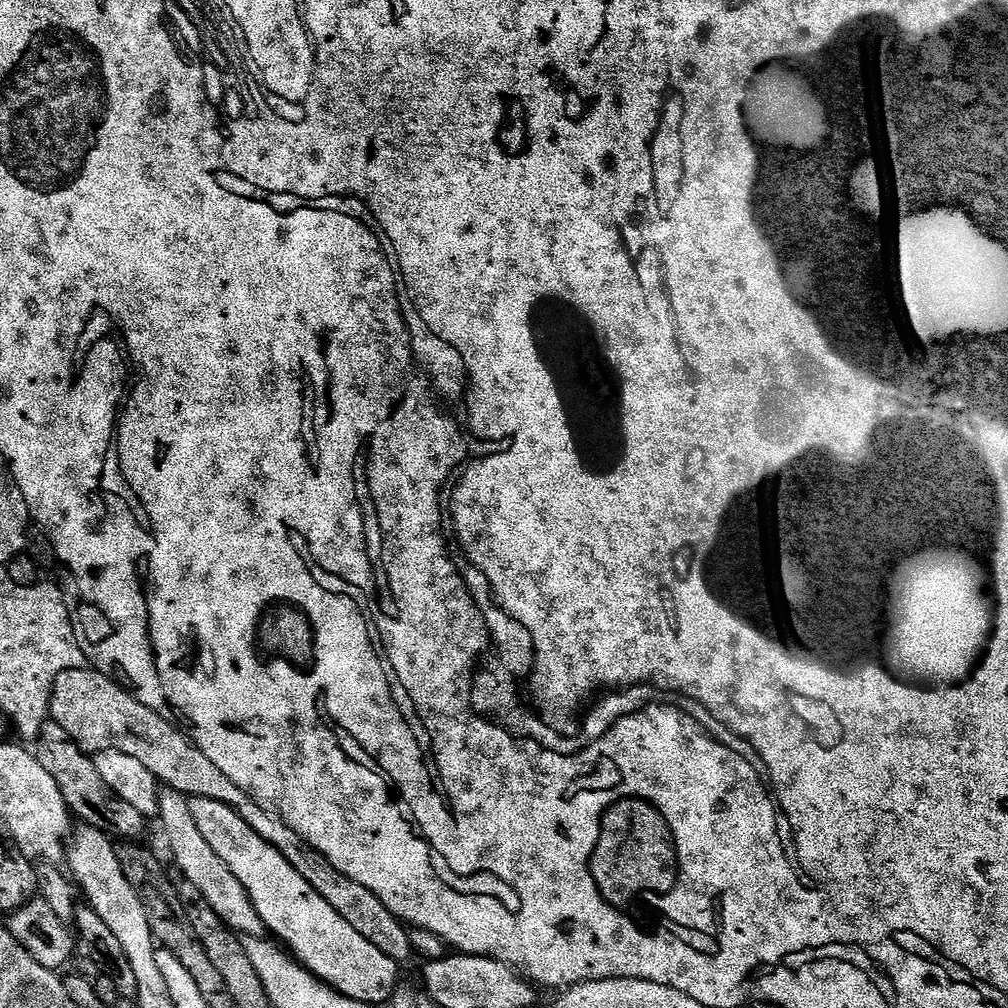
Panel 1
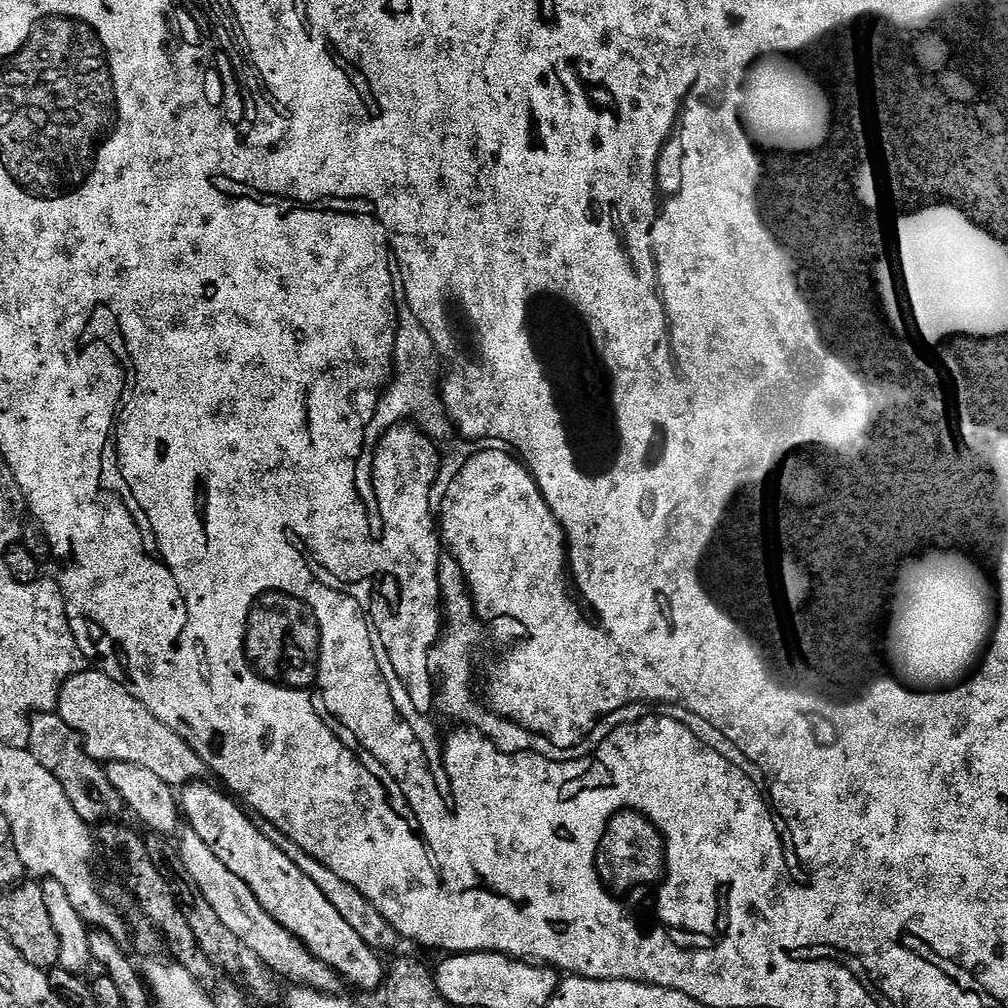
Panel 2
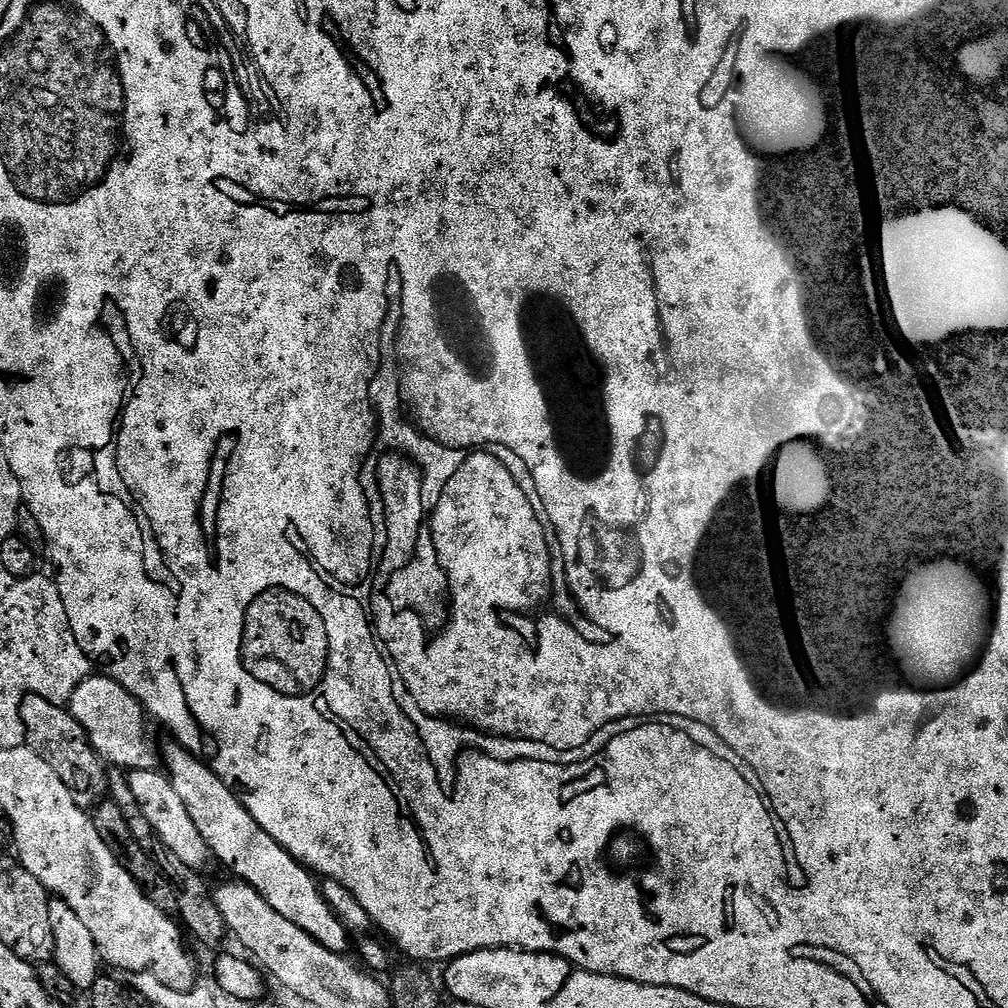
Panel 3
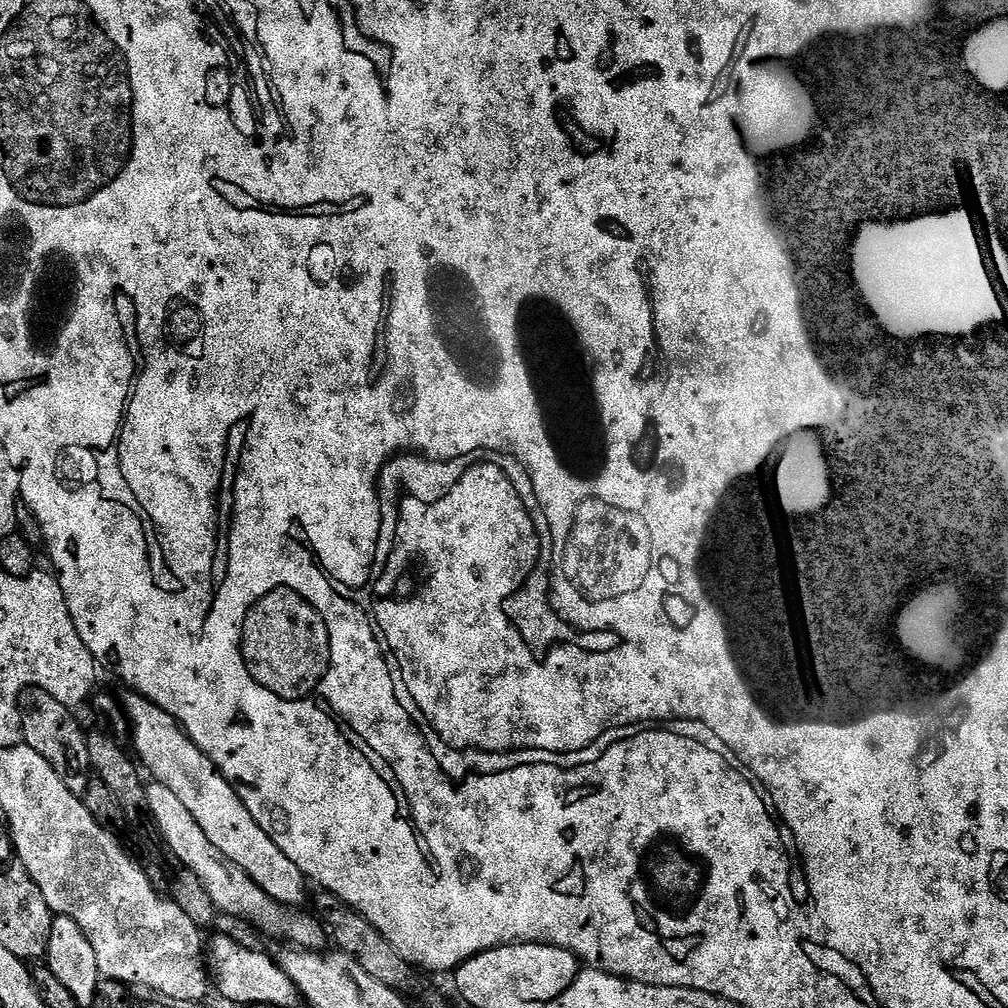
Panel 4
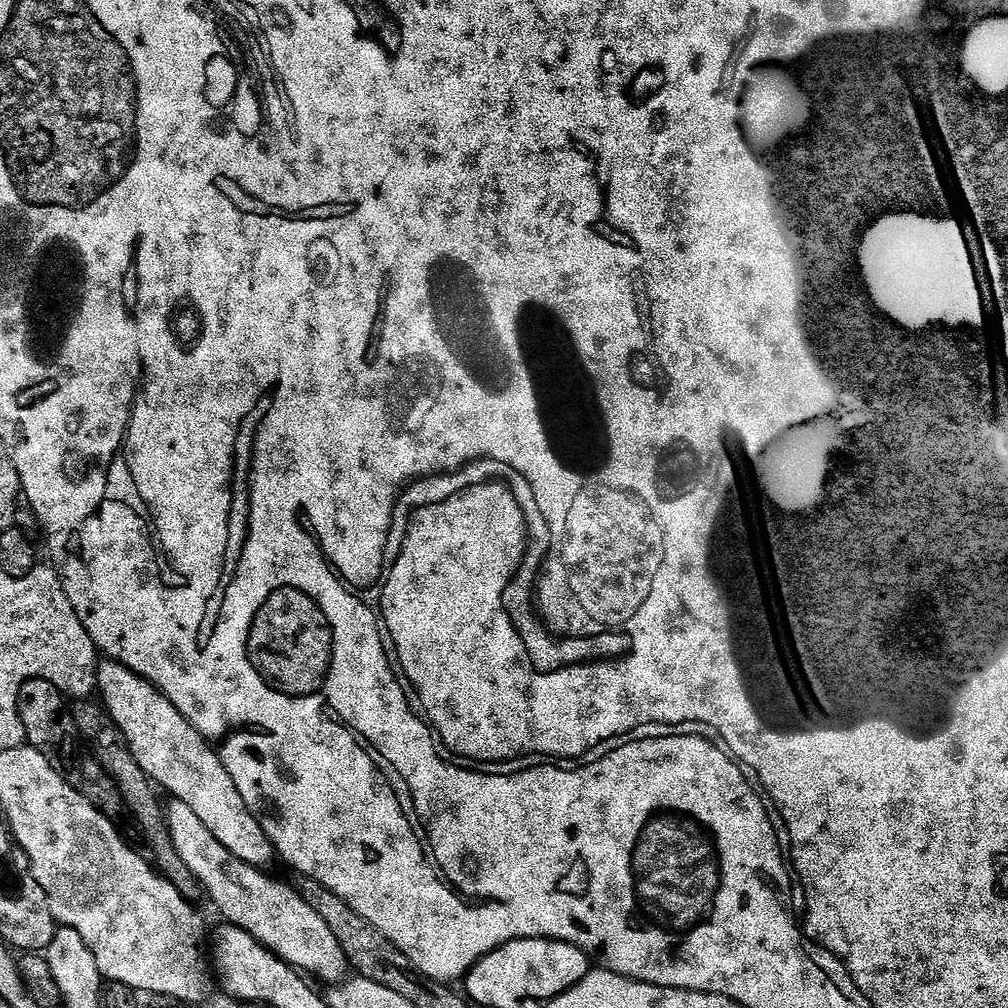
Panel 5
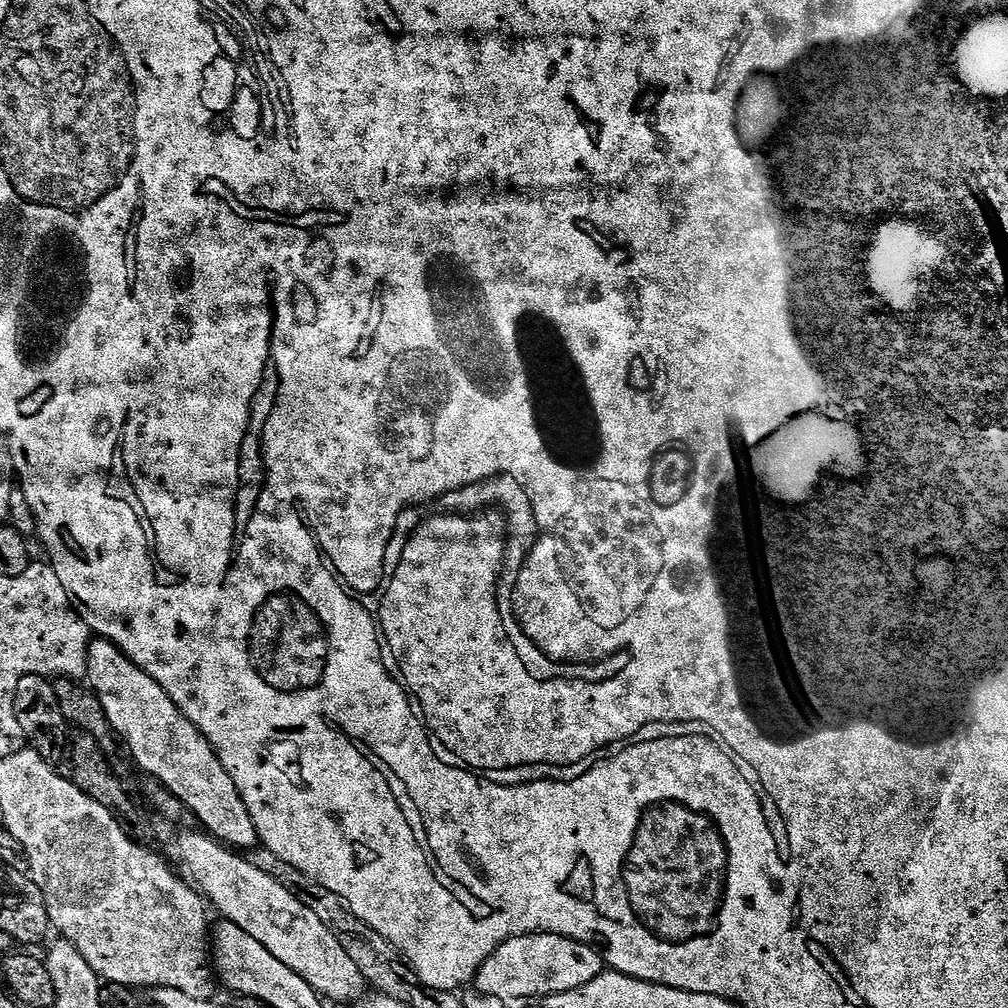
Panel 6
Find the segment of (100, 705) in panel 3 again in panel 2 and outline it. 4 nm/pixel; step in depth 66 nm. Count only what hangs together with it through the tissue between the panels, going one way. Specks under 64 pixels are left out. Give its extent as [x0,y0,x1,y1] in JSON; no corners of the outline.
[58,670,209,790]

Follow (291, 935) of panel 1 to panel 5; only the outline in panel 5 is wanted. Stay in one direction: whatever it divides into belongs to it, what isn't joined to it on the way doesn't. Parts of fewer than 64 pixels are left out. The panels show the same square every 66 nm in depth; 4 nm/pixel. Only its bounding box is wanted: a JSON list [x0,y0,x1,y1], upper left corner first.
[96,658,274,869]

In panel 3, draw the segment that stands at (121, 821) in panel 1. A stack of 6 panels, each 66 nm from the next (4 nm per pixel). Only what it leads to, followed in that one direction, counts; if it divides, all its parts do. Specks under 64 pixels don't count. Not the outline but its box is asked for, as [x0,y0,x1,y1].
[20,696,108,810]

